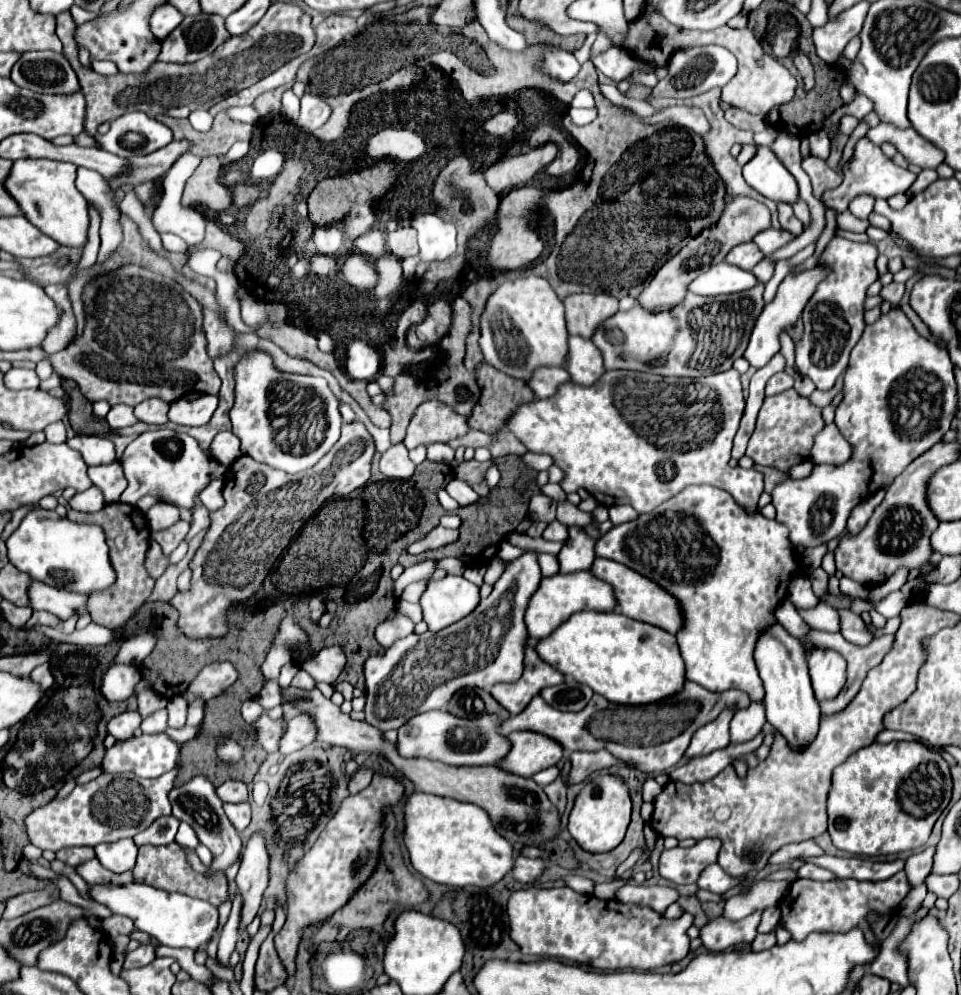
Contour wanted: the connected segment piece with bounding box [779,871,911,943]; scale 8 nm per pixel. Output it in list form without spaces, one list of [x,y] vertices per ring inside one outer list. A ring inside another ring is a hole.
[[[905,871],[895,873],[885,881],[857,881],[857,879],[833,879],[833,881],[813,881],[797,879],[791,883],[787,897],[781,901],[781,925],[791,933],[795,941],[805,939],[813,931],[849,931],[861,927],[869,941],[875,941],[875,935],[867,927],[865,915],[871,911],[877,913],[895,913],[903,897],[911,891]]]

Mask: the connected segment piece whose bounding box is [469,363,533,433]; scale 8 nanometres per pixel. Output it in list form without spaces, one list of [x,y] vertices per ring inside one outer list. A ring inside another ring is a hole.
[[[481,363],[475,371],[475,377],[477,377],[477,383],[481,387],[481,397],[477,401],[477,407],[473,407],[473,413],[469,415],[471,429],[495,433],[497,429],[505,427],[505,421],[515,411],[515,407],[519,407],[521,403],[533,401],[533,391],[529,389],[529,385],[525,381],[517,381],[515,377],[509,377],[509,375],[493,369],[489,363]]]

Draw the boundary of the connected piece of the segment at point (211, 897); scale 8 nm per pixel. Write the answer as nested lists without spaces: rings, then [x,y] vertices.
[[[169,843],[169,845],[161,845],[161,847],[155,847],[155,845],[141,847],[139,857],[137,857],[137,865],[133,869],[133,879],[135,879],[135,883],[147,883],[147,885],[153,885],[155,889],[187,893],[189,897],[209,901],[215,907],[219,907],[221,903],[227,901],[227,879],[225,879],[225,875],[207,879],[207,877],[195,873],[189,867],[185,853],[181,851],[181,847],[177,843]]]

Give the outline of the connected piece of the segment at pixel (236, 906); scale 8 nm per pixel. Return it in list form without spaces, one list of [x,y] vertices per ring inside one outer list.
[[[237,895],[235,901],[233,901],[233,909],[231,909],[231,915],[229,915],[229,921],[227,925],[223,927],[223,933],[219,937],[219,947],[217,947],[217,961],[225,967],[231,969],[229,965],[229,957],[235,949],[235,943],[239,939],[239,913],[241,913],[241,897]]]

